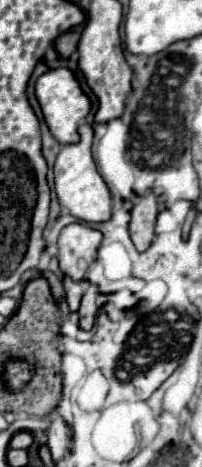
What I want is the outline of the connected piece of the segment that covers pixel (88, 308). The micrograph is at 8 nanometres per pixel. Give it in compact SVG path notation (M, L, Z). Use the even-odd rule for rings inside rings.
M90 285L88 291L84 293L82 303L80 303L80 309L78 309L80 327L82 327L84 331L90 331L90 329L94 327L94 321L96 321L96 315L98 315L96 297L98 297L98 287L96 287L96 285Z

